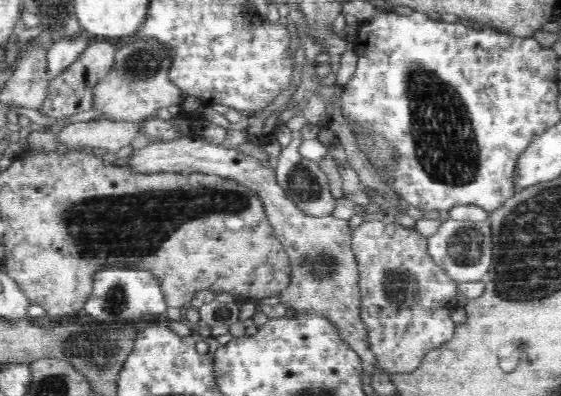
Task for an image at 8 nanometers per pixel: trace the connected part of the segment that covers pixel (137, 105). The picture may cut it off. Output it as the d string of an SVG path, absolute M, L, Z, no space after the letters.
M137 33L133 35L135 42L119 45L111 71L98 81L93 89L92 109L101 111L101 117L109 121L142 121L156 114L162 107L180 109L185 99L179 87L173 85L168 78L168 71L172 62L172 51L155 39L137 40Z

